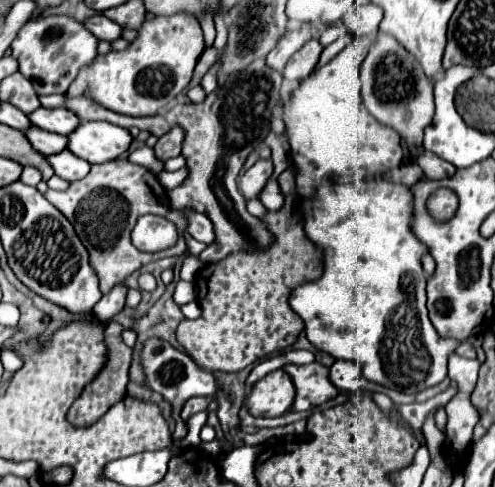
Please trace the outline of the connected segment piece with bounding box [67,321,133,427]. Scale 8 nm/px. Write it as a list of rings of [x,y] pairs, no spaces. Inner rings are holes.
[[[111,321],[107,327],[105,327],[105,347],[107,347],[107,359],[105,359],[105,365],[103,365],[103,371],[101,375],[97,373],[95,379],[91,383],[85,385],[85,389],[81,391],[81,395],[75,399],[75,403],[71,405],[69,413],[67,413],[67,421],[75,427],[87,427],[87,425],[93,425],[101,415],[107,413],[109,407],[113,407],[117,401],[123,399],[125,395],[125,387],[127,387],[127,371],[129,371],[129,363],[131,363],[131,357],[133,357],[133,349],[127,347],[123,341],[121,341],[121,331],[123,327],[115,321]]]

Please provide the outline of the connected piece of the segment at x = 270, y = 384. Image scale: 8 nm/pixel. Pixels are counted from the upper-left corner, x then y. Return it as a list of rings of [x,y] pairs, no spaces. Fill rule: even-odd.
[[[273,371],[259,379],[245,397],[245,407],[253,417],[283,415],[293,403],[295,387],[285,371]]]

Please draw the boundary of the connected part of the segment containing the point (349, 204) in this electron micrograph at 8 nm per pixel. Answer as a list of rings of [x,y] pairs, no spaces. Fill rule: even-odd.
[[[367,177],[365,183],[331,183],[331,185],[321,185],[317,189],[317,195],[309,199],[301,201],[301,209],[303,209],[303,219],[305,219],[305,231],[309,231],[309,237],[315,243],[321,243],[321,247],[325,247],[325,271],[321,275],[321,279],[311,281],[309,285],[301,285],[299,287],[299,295],[291,295],[289,297],[289,307],[303,319],[305,323],[305,333],[307,339],[321,351],[333,355],[335,359],[349,359],[355,361],[363,373],[367,381],[379,383],[383,387],[389,389],[397,389],[409,395],[417,395],[423,389],[435,387],[439,385],[445,377],[447,377],[447,359],[451,355],[451,351],[459,345],[453,339],[443,339],[437,335],[435,327],[431,325],[429,317],[427,317],[427,307],[425,307],[425,281],[427,277],[423,275],[423,267],[421,267],[421,255],[425,255],[425,245],[421,245],[421,241],[417,241],[417,237],[413,237],[413,233],[409,231],[409,219],[411,219],[411,211],[413,211],[413,195],[409,191],[407,185],[399,185],[399,183],[387,183],[379,177]]]

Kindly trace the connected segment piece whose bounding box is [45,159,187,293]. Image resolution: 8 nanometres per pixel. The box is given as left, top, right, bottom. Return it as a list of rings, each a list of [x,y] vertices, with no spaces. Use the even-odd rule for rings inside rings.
[[[115,159],[109,163],[91,165],[91,171],[83,179],[73,181],[67,191],[47,189],[45,197],[75,225],[77,235],[81,237],[81,241],[85,243],[85,247],[91,255],[91,265],[99,275],[101,293],[109,293],[115,285],[125,281],[133,271],[141,269],[143,265],[147,265],[155,259],[180,257],[187,249],[187,245],[183,241],[185,219],[181,219],[181,211],[171,209],[171,205],[165,199],[163,187],[159,185],[157,177],[149,169],[145,169],[141,165],[133,165],[127,159]],[[147,213],[161,215],[173,221],[179,227],[179,243],[169,249],[159,251],[159,253],[143,253],[143,251],[135,249],[129,233],[135,227],[137,219]]]

